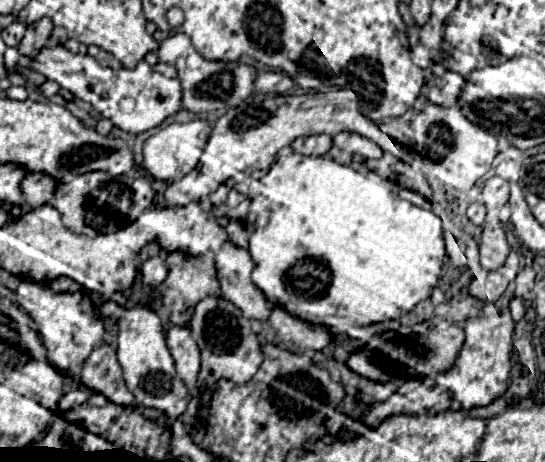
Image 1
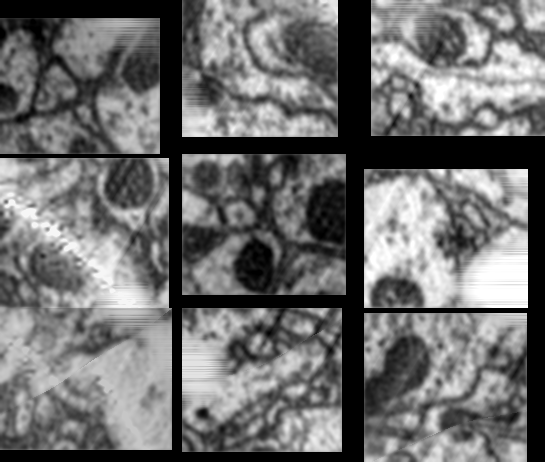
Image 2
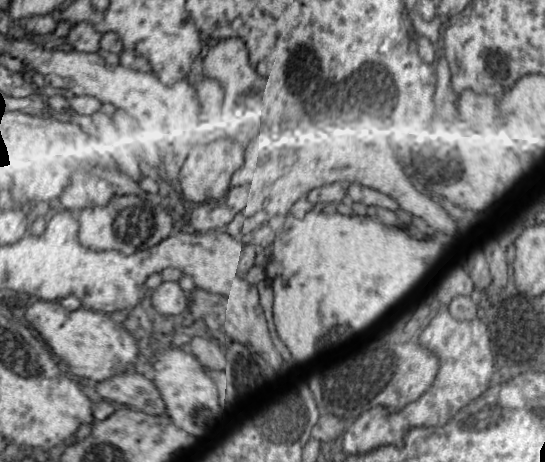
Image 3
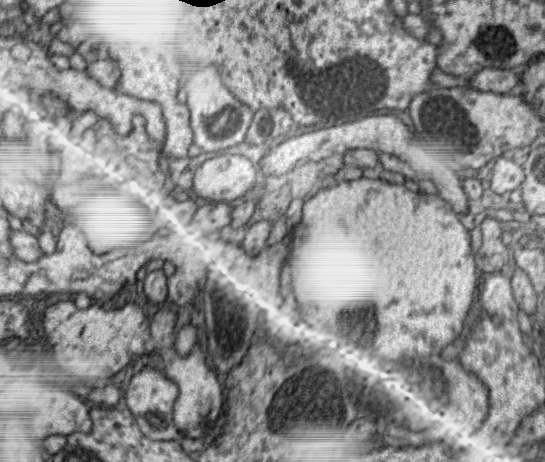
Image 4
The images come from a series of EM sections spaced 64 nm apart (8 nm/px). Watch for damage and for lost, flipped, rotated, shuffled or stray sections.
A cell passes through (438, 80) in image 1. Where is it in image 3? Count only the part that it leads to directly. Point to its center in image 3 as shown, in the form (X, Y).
(472, 108)

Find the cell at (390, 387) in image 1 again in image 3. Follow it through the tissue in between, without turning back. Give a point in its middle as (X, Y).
(326, 427)

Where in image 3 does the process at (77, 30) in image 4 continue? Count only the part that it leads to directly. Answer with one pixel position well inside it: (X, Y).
(81, 39)

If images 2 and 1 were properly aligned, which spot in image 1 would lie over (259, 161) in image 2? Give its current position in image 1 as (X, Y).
(437, 36)

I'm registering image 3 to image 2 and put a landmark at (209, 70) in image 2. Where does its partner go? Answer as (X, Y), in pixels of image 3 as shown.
(478, 392)

